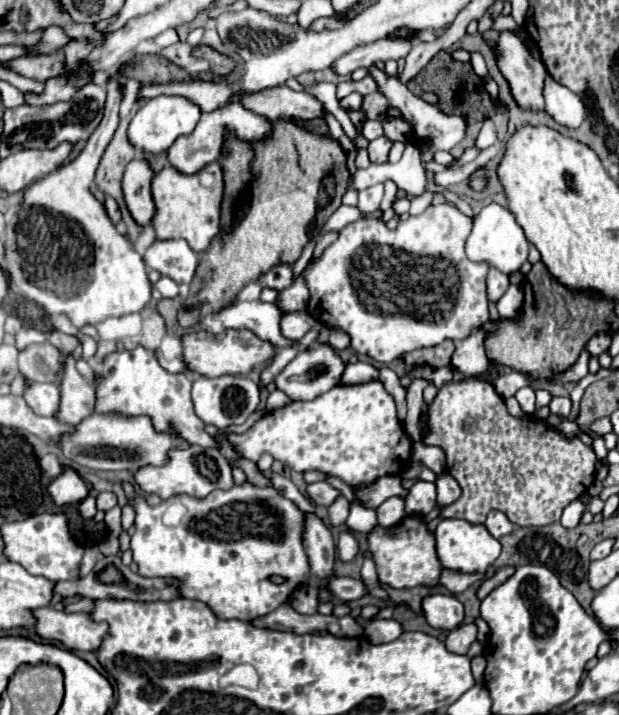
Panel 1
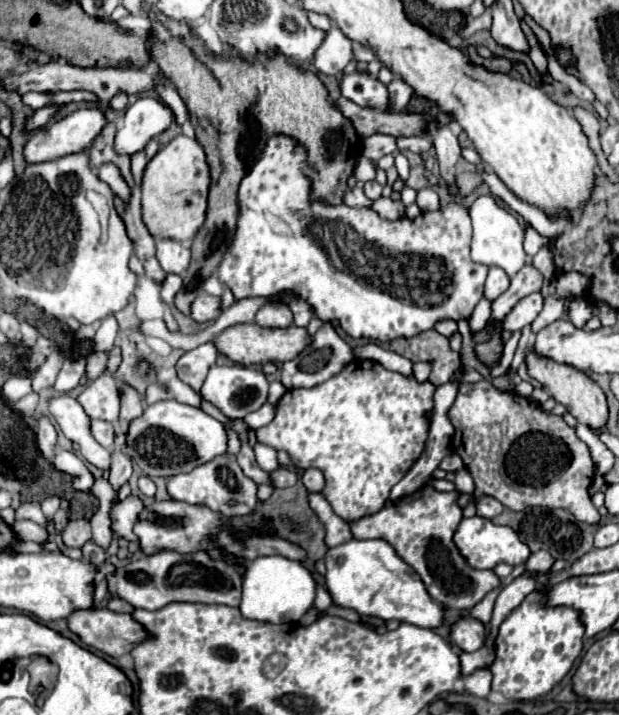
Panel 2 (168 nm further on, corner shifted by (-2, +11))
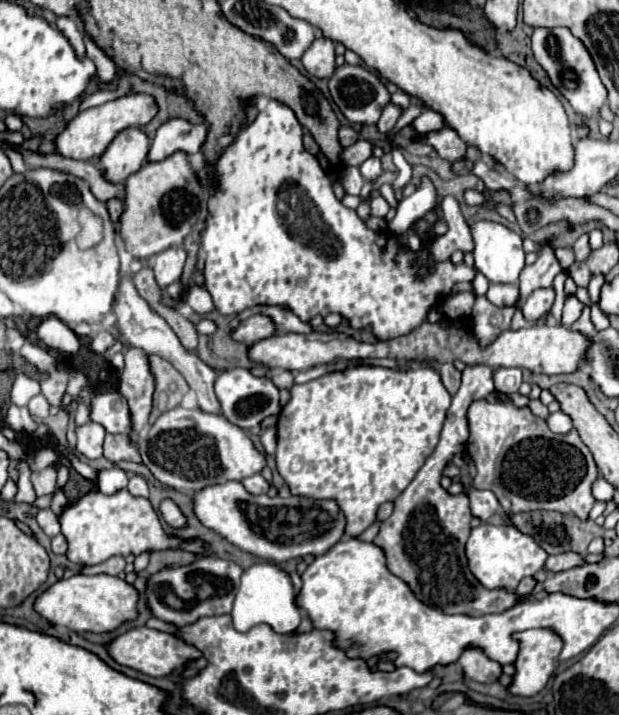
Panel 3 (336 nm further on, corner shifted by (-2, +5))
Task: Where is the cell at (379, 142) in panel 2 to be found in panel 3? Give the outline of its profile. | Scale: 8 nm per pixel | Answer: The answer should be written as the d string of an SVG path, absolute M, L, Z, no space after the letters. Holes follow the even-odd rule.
M369 157L361 167L361 175L367 179L367 181L377 181L379 179L379 175L383 173L383 169L381 169L381 161L377 159L377 157Z

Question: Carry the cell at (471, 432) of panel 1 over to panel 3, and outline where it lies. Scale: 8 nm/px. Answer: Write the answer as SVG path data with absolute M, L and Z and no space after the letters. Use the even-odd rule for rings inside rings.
M483 399L479 403L473 403L471 411L467 411L467 419L471 431L467 441L467 453L477 465L477 477L473 485L477 489L491 489L507 515L533 509L547 509L559 513L573 513L579 519L589 517L589 511L595 505L591 485L599 477L599 469L593 461L591 451L581 441L575 429L571 429L567 435L557 435L547 427L545 419L535 417L529 411L529 407L519 409L503 399Z

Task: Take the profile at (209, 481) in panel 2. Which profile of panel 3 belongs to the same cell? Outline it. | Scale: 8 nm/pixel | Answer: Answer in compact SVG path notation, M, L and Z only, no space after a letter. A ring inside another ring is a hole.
M225 483L225 485L211 485L199 491L195 497L195 513L199 521L223 535L231 545L239 547L241 551L247 551L259 559L283 563L295 557L305 557L305 555L325 555L341 537L345 531L345 515L341 513L337 501L333 499L309 499L309 497L299 497L291 495L287 499L283 497L269 497L269 495L249 495L241 483Z

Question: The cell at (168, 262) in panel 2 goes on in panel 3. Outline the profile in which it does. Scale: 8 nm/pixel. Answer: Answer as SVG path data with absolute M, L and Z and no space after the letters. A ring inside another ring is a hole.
M181 245L179 247L169 247L161 253L157 253L157 261L155 261L155 267L153 267L157 285L161 289L165 289L167 285L179 281L181 275L183 275L185 261L187 261L187 253Z

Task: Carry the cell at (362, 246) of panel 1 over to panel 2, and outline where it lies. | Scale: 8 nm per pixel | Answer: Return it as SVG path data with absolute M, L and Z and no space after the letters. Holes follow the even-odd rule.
M271 137L265 141L265 145L261 147L259 159L253 165L253 169L243 177L241 185L239 185L239 229L237 235L233 239L233 243L229 245L229 251L225 253L225 259L221 261L221 265L217 267L217 275L223 283L229 285L229 289L235 293L235 299L243 299L243 297L259 297L259 295L273 295L279 291L285 293L293 293L301 299L305 299L321 317L337 321L341 325L341 329L351 335L353 339L371 339L371 341L379 341L379 343L389 343L397 337L415 337L421 335L423 331L435 329L435 325L443 319L453 319L453 321L461 321L461 319L471 319L475 305L483 299L483 283L487 277L487 265L483 263L475 263L469 255L469 243L471 243L471 217L469 217L469 207L457 199L451 197L447 205L435 209L435 211L423 211L417 217L399 217L395 221L383 219L379 217L377 211L373 209L353 209L347 207L345 203L341 205L325 205L323 201L311 201L309 193L311 193L311 167L305 163L305 157L301 151L293 151L293 141L287 137Z

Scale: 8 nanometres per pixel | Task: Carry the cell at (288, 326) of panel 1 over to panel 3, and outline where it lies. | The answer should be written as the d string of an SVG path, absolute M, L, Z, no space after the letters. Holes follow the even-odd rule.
M253 315L245 321L241 321L233 331L231 331L231 339L233 341L239 341L239 343L245 343L245 345L253 345L261 339L267 339L275 333L275 325L269 317L265 315Z

